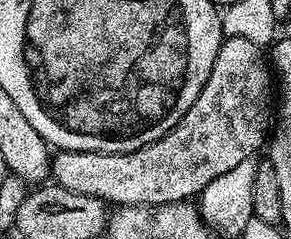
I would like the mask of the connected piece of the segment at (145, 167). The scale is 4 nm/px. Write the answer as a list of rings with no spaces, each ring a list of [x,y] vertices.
[[[242,36],[225,37],[218,48],[214,68],[210,68],[210,76],[202,92],[198,92],[198,100],[190,104],[182,120],[178,120],[178,124],[170,133],[162,135],[158,140],[134,152],[111,154],[61,150],[51,159],[50,178],[55,185],[66,188],[70,192],[82,192],[82,196],[100,198],[113,207],[161,206],[167,202],[192,200],[204,191],[210,180],[218,180],[218,176],[226,176],[226,172],[242,164],[242,160],[256,158],[259,150],[261,153],[269,137],[273,118],[274,74],[265,51],[258,44],[243,39]]]

